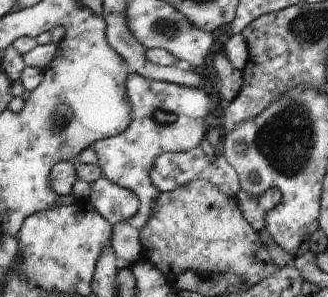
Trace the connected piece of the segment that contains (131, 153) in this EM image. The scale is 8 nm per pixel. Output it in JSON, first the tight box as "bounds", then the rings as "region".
{"bounds":[91,73,210,265],"region":[[[136,73],[126,77],[125,86],[132,106],[132,123],[121,134],[97,141],[91,148],[96,152],[97,165],[101,167],[104,177],[138,196],[138,211],[134,217],[113,225],[109,243],[119,263],[131,265],[142,257],[140,230],[146,225],[150,210],[161,192],[149,178],[154,160],[161,153],[185,152],[200,145],[208,131],[204,117],[208,115],[210,103],[204,90],[149,80]]]}

